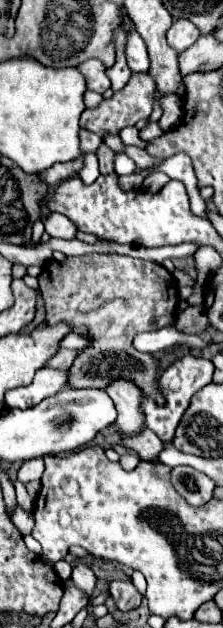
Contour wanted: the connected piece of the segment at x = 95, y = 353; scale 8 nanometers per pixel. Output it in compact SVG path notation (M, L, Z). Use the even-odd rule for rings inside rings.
M87 254L87 256L73 256L65 262L49 262L39 276L41 282L41 296L45 302L45 316L47 322L55 324L55 320L69 320L73 324L73 332L85 334L91 338L91 346L81 350L77 360L69 370L69 386L73 388L107 388L107 384L115 378L129 378L133 380L143 394L153 396L157 404L163 404L161 392L157 392L157 360L151 354L137 352L131 346L131 340L139 332L151 332L167 326L177 310L177 282L171 272L167 272L157 262L137 260L129 256L117 254Z

